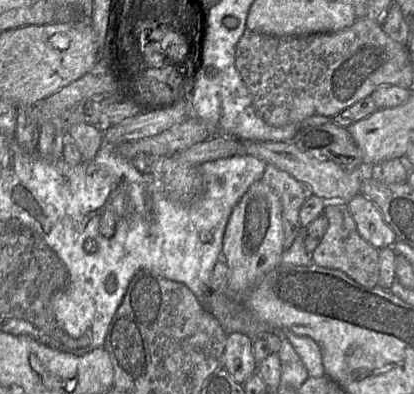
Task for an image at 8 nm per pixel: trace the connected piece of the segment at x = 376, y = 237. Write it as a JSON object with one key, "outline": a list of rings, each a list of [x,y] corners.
{"outline":[[[359,192],[347,203],[347,206],[359,235],[365,241],[378,250],[395,244],[396,234],[384,221],[373,201]]]}

